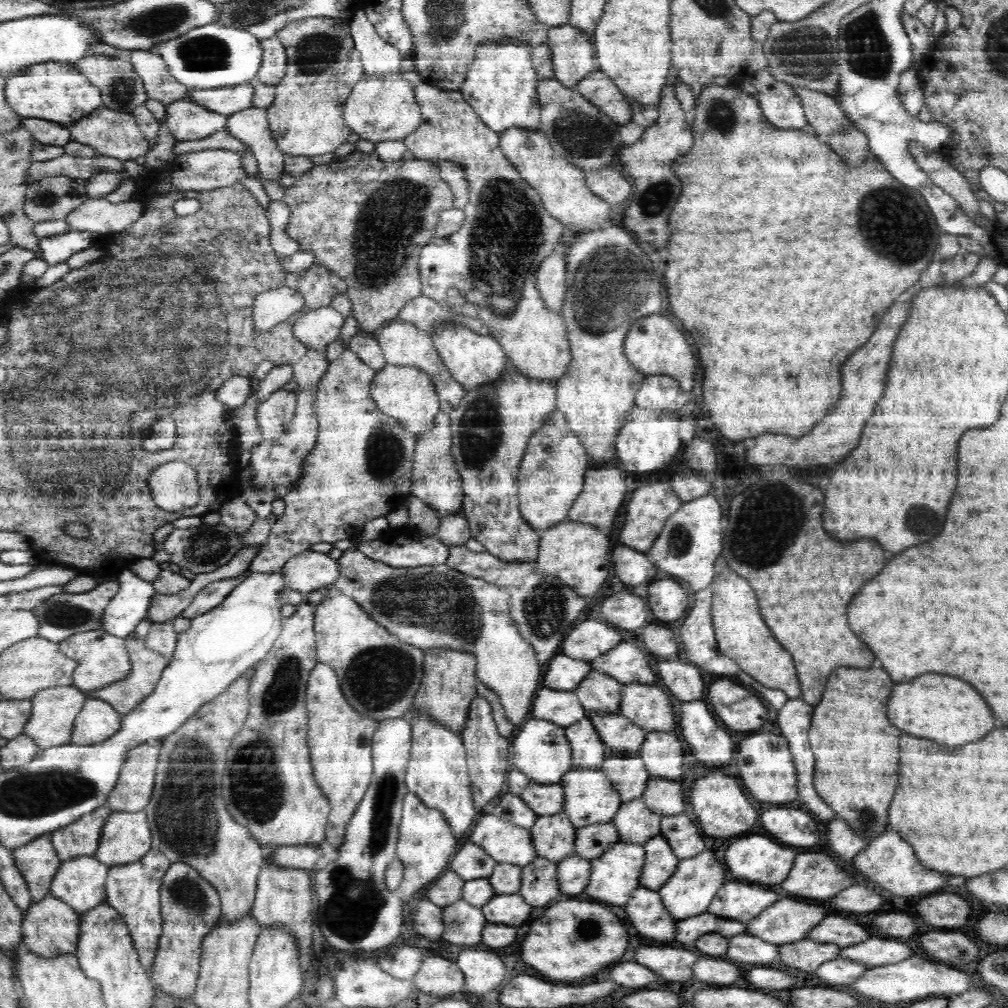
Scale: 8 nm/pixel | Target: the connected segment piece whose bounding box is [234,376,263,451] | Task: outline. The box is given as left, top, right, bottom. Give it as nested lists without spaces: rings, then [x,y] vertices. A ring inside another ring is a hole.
[[[255,376],[250,379],[252,393],[234,414],[236,416],[236,433],[240,434],[240,446],[244,446],[244,451],[251,451],[263,438],[256,414],[260,402],[254,397],[254,390],[258,387],[259,382],[260,380]]]

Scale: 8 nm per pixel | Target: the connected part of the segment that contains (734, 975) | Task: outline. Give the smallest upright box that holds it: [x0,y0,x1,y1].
[694,958,747,984]

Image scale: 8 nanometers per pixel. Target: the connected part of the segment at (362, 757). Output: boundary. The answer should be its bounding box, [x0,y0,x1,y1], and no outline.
[306,662,379,850]

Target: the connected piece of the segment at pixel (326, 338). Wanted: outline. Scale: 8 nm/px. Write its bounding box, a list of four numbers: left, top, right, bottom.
[294,307,346,350]

